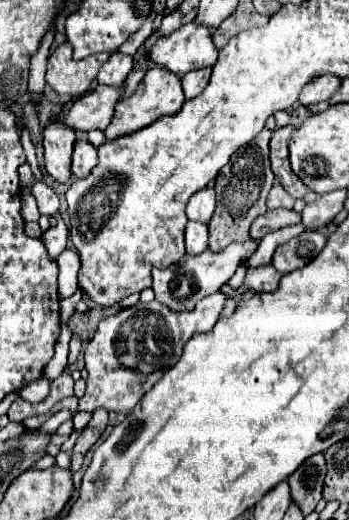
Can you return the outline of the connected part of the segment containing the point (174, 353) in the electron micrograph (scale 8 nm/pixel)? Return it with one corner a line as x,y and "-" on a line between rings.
217,291
217,293
201,299
201,303
197,303
197,307
187,313
185,311
173,313
173,311
169,311
169,307
165,307
157,301
151,301
151,303
137,303
131,309
121,309
115,315
105,317
85,347
85,369
89,375
87,375
85,395
79,399
79,411
95,411
97,407
105,407
107,411
127,415
141,401
141,397
179,361
185,343
193,335
209,333
213,329
225,301
227,301
227,297
221,291

